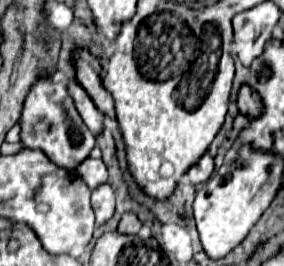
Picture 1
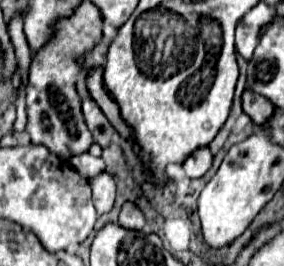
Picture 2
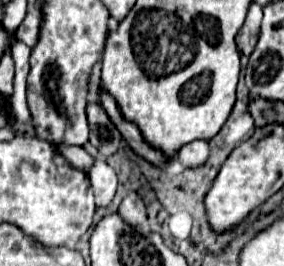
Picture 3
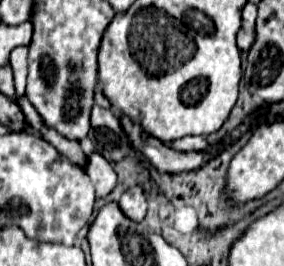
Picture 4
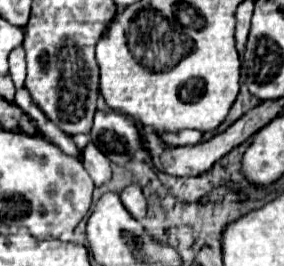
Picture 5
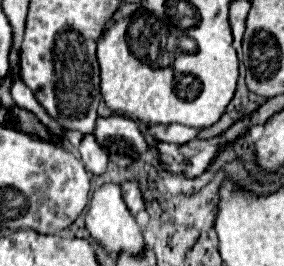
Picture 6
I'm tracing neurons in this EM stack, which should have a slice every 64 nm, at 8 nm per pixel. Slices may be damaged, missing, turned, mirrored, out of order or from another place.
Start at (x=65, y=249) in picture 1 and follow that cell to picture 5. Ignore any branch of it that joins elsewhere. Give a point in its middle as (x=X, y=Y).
(x=54, y=193)

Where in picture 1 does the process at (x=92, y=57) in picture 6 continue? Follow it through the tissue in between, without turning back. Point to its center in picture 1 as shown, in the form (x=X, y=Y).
(x=50, y=122)

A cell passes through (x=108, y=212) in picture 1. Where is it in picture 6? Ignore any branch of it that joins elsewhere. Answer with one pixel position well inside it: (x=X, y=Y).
(x=94, y=156)

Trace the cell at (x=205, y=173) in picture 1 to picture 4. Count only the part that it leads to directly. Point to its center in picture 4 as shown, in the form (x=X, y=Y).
(x=189, y=144)

